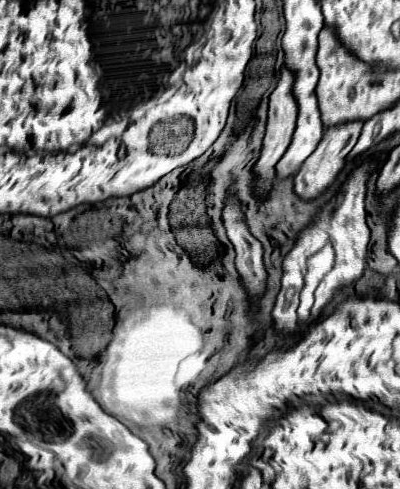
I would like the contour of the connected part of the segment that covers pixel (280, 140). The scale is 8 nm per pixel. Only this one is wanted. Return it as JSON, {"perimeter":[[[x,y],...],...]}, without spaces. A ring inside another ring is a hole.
{"perimeter":[[[284,64],[280,68],[278,74],[278,84],[270,94],[270,102],[268,102],[268,124],[266,124],[266,136],[264,136],[264,148],[262,148],[262,156],[258,158],[254,170],[260,176],[260,184],[258,184],[258,192],[266,194],[270,190],[270,182],[274,178],[274,166],[276,162],[284,156],[284,150],[288,148],[288,142],[292,140],[294,134],[294,126],[296,126],[296,114],[298,114],[298,106],[292,94],[292,86],[294,86],[294,72],[288,70]]]}

